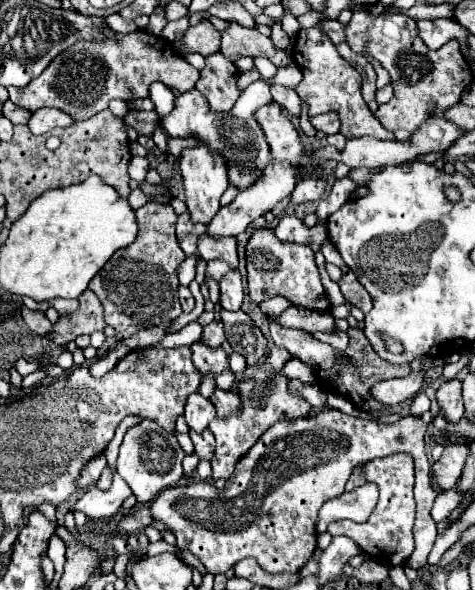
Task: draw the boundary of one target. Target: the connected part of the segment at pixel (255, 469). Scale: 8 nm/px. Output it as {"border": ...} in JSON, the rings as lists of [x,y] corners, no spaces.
{"border":[[[324,408],[316,416],[302,418],[302,420],[288,420],[278,422],[272,428],[268,428],[266,434],[260,436],[260,440],[242,456],[242,460],[236,464],[236,472],[232,478],[228,478],[226,486],[220,490],[210,482],[194,482],[194,484],[180,484],[174,488],[168,488],[166,492],[160,492],[154,502],[150,504],[150,510],[154,514],[156,522],[162,522],[170,526],[178,538],[178,548],[192,552],[208,572],[224,574],[228,568],[232,568],[238,560],[252,556],[270,574],[296,574],[312,556],[316,548],[316,516],[320,506],[334,496],[340,496],[344,492],[344,486],[350,478],[352,468],[362,466],[374,458],[384,458],[394,452],[406,452],[414,458],[415,485],[414,499],[416,502],[416,524],[414,524],[414,540],[416,540],[416,552],[408,560],[408,566],[422,568],[426,564],[426,558],[434,546],[434,538],[438,534],[438,524],[432,520],[430,510],[438,496],[438,492],[430,486],[430,462],[424,448],[424,434],[428,424],[420,416],[404,416],[398,422],[378,422],[368,420],[360,416],[348,416],[340,410]]]}

